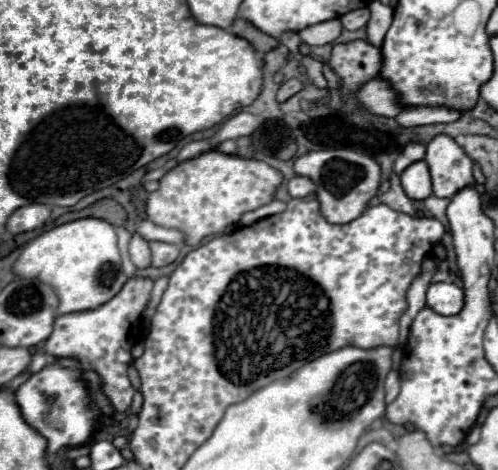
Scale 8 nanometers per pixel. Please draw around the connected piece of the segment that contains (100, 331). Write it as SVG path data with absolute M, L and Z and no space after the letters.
M133 276L125 282L123 290L95 310L63 314L55 318L55 328L41 348L45 354L55 358L77 358L91 364L91 368L101 376L103 390L109 396L117 412L127 412L133 402L133 386L127 378L127 368L131 364L131 348L137 342L137 324L149 302L153 280L147 276Z

